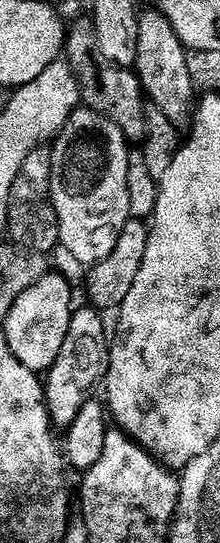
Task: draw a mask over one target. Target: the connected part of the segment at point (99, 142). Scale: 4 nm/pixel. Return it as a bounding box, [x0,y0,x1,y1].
[51,108,132,268]

